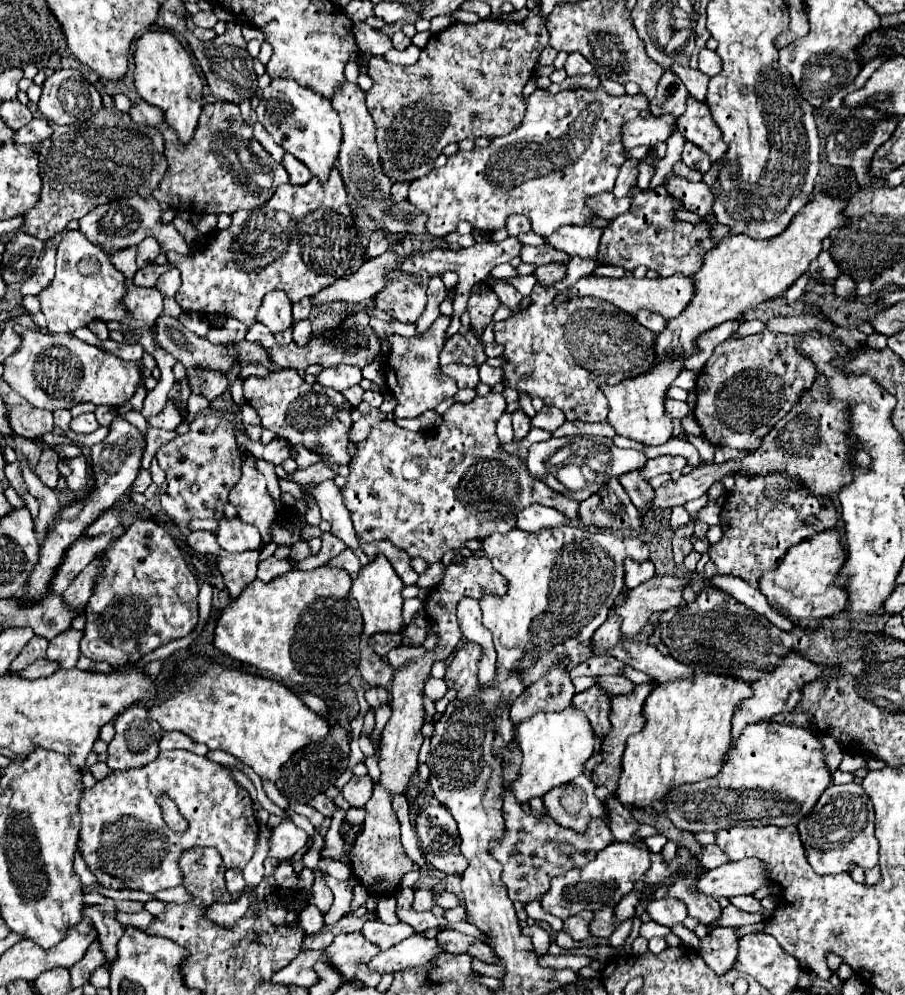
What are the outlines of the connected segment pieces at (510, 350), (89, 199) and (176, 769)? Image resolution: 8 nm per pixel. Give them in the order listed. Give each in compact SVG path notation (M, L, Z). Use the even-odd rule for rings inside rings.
M565 277L553 287L535 283L531 291L531 303L519 315L513 315L505 321L493 325L495 341L505 347L503 357L509 359L505 369L505 387L517 389L519 393L529 393L529 397L539 397L549 407L557 407L563 411L567 421L583 421L583 423L603 423L609 411L607 399L601 391L601 383L617 385L623 375L591 375L591 371L583 371L579 367L579 359L575 359L575 351L567 347L567 319L579 311L579 307L587 307L591 297L583 299L567 299L565 303L555 305L555 297L559 289L565 289Z
M103 95L101 109L95 115L91 115L89 121L85 121L83 125L61 127L49 121L49 127L53 129L51 137L43 139L37 149L39 173L43 179L41 199L31 211L27 211L27 215L23 215L23 225L21 225L23 231L27 231L29 235L41 241L53 239L55 235L63 233L71 219L81 219L101 203L115 201L121 197L133 197L133 195L149 197L151 191L159 185L159 179L163 179L167 171L167 161L163 155L163 133L157 127L149 127L149 125L135 127L135 123L131 123L125 113L115 109L111 95Z
M161 751L159 759L155 763L149 763L147 767L141 767L139 771L113 771L105 779L97 781L91 789L83 791L83 799L79 803L81 813L81 833L77 841L77 849L89 867L89 871L97 877L97 881L107 889L137 889L145 893L157 893L167 887L177 887L181 879L179 865L175 859L179 857L179 851L185 851L187 847L215 847L219 855L223 857L225 867L239 867L243 869L249 859L253 857L255 843L257 843L257 819L253 815L253 803L245 789L241 789L231 773L219 765L209 761L207 757L199 757L189 751ZM167 793L175 805L179 807L179 813L187 819L189 827L183 833L171 831L167 823L161 817L161 809L157 805L157 797Z

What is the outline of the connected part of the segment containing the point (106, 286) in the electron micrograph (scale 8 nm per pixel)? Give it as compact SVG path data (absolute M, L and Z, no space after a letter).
M61 239L57 247L57 273L47 291L39 293L41 311L47 317L47 327L53 333L73 333L79 327L85 327L93 319L109 321L123 319L127 311L119 299L123 297L123 275L115 271L109 257L87 243L87 239Z

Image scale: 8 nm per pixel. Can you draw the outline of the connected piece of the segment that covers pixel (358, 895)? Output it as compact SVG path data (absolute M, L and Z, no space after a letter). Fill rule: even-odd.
M358 884L353 889L353 901L351 902L352 911L359 909L364 903L366 903L369 897L369 892L367 889Z

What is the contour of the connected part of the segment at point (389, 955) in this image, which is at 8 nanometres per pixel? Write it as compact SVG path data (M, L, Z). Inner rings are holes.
M413 933L411 937L403 939L387 951L381 951L375 959L371 959L371 971L379 971L381 975L385 975L403 971L407 967L419 967L443 951L445 947L437 939L427 939L421 933Z

